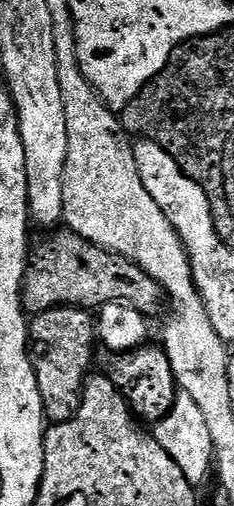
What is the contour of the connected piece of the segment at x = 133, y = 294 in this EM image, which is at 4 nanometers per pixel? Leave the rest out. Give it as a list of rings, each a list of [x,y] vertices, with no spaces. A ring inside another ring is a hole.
[[[67,228],[49,234],[52,235],[37,250],[35,247],[29,253],[28,265],[24,268],[20,299],[29,315],[57,310],[60,306],[79,306],[81,310],[92,312],[111,302],[126,304],[145,316],[153,316],[165,309],[166,295],[162,287],[129,258],[90,244]]]

